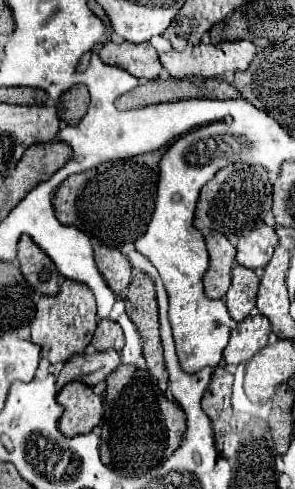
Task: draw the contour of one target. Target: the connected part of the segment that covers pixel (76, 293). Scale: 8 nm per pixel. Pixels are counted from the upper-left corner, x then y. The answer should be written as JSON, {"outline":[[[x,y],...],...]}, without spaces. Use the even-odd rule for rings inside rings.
{"outline":[[[66,279],[56,297],[42,297],[38,301],[30,327],[32,341],[42,347],[42,357],[46,357],[50,363],[64,363],[74,355],[82,355],[96,329],[96,301],[92,291],[84,283]]]}

